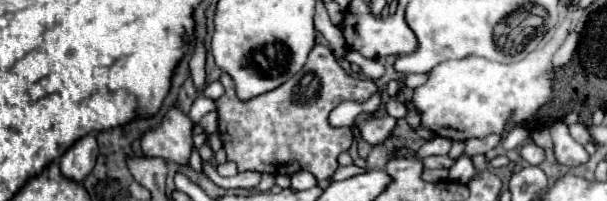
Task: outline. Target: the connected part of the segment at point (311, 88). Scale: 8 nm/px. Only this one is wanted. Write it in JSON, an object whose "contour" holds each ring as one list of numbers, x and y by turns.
{"contour":[[316,45,298,75,290,77,280,87,262,93,254,99,240,101,234,91,234,81,228,73,222,73,220,83,226,87,226,93,216,101,218,107,218,133,222,139,222,147,228,155,228,161,238,165,238,171,258,171,258,173,296,173,296,171,310,171,316,179,332,177,334,171,340,167,338,155,348,151,352,145,352,133,348,127,332,127,328,123,328,115,334,107,342,101,356,101,364,103,376,91,376,83,372,79,360,79,358,75,346,73,336,57,332,55,330,47]]}

